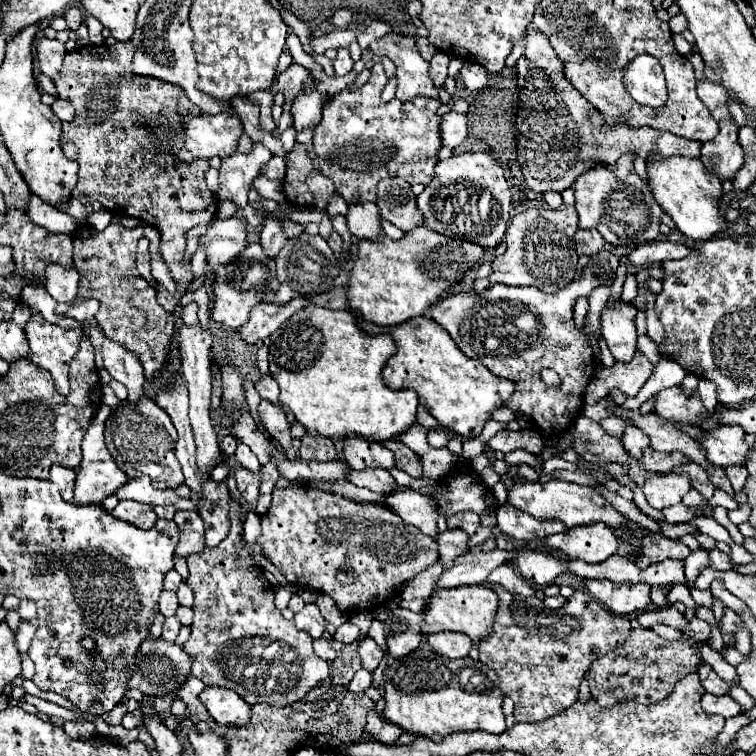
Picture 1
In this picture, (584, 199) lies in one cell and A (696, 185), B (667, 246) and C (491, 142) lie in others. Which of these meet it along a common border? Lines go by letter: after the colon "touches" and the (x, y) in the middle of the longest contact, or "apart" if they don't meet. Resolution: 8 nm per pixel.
A: touches (654, 197)
B: touches (642, 245)
C: touches (587, 170)

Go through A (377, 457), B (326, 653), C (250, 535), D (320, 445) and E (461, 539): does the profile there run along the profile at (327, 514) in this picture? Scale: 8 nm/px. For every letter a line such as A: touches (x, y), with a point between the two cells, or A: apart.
A: apart
B: apart
C: touches (260, 535)
D: apart
E: touches (438, 548)

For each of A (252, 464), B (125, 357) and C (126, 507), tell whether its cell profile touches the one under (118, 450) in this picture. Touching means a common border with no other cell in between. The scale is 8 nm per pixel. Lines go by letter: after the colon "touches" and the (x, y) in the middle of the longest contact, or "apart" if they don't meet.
A: apart
B: touches (134, 401)
C: apart

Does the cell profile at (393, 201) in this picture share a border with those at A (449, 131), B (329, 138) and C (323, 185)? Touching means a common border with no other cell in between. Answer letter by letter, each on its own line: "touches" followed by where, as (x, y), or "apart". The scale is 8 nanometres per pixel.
A: apart
B: touches (386, 177)
C: apart

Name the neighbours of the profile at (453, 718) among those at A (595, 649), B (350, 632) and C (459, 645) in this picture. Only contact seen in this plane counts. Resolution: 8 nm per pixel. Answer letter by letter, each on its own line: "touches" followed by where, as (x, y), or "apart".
A: touches (496, 675)
B: apart
C: touches (443, 655)

